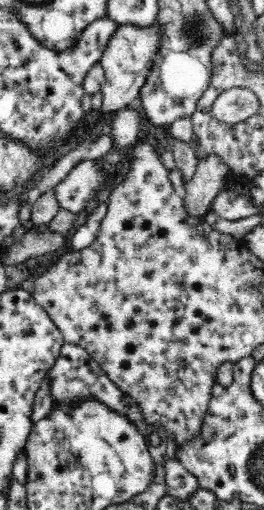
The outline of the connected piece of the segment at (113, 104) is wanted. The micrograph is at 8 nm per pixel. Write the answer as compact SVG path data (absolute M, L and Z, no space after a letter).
M158 22L149 29L140 29L134 25L119 25L115 35L109 39L109 43L100 59L104 69L105 82L101 88L101 111L112 112L138 102L141 87L145 85L146 77L157 55L160 35L158 34Z

